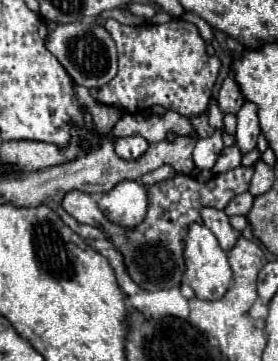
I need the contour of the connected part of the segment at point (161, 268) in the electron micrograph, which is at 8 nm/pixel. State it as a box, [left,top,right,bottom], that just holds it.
[62,166,254,290]

